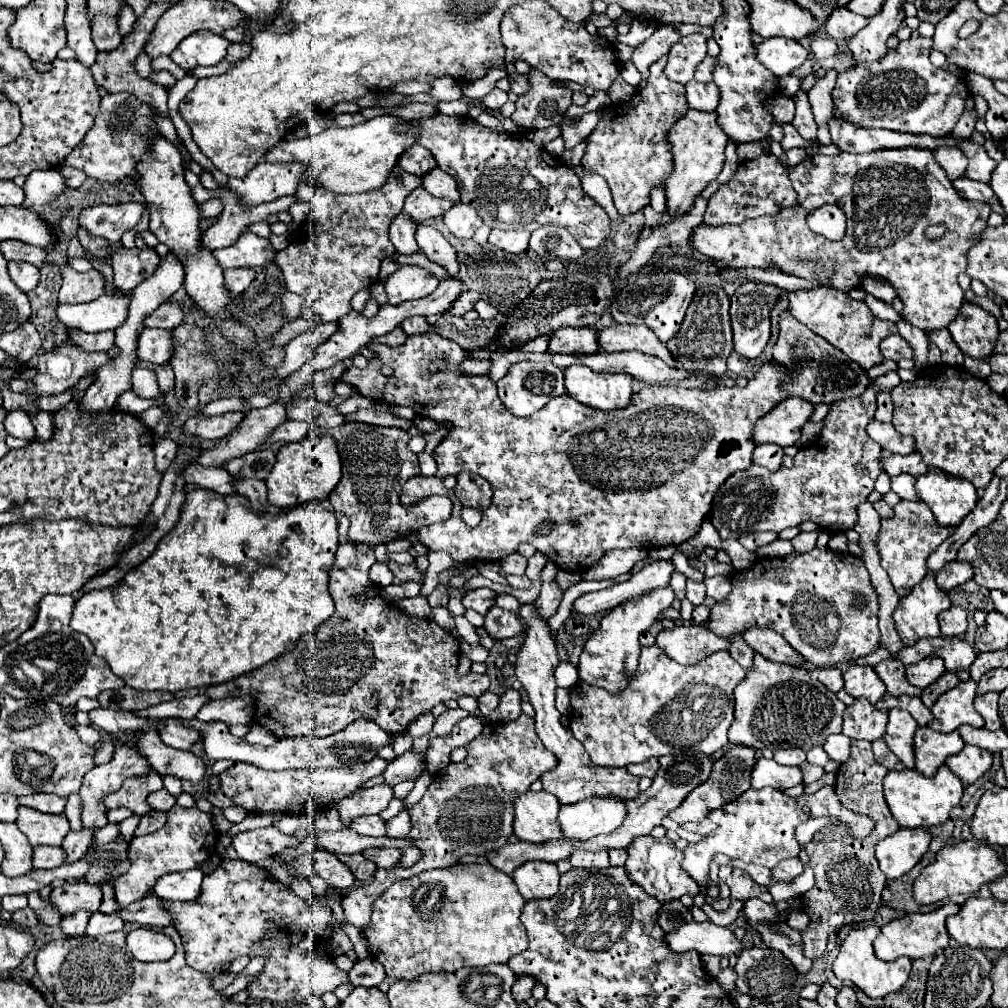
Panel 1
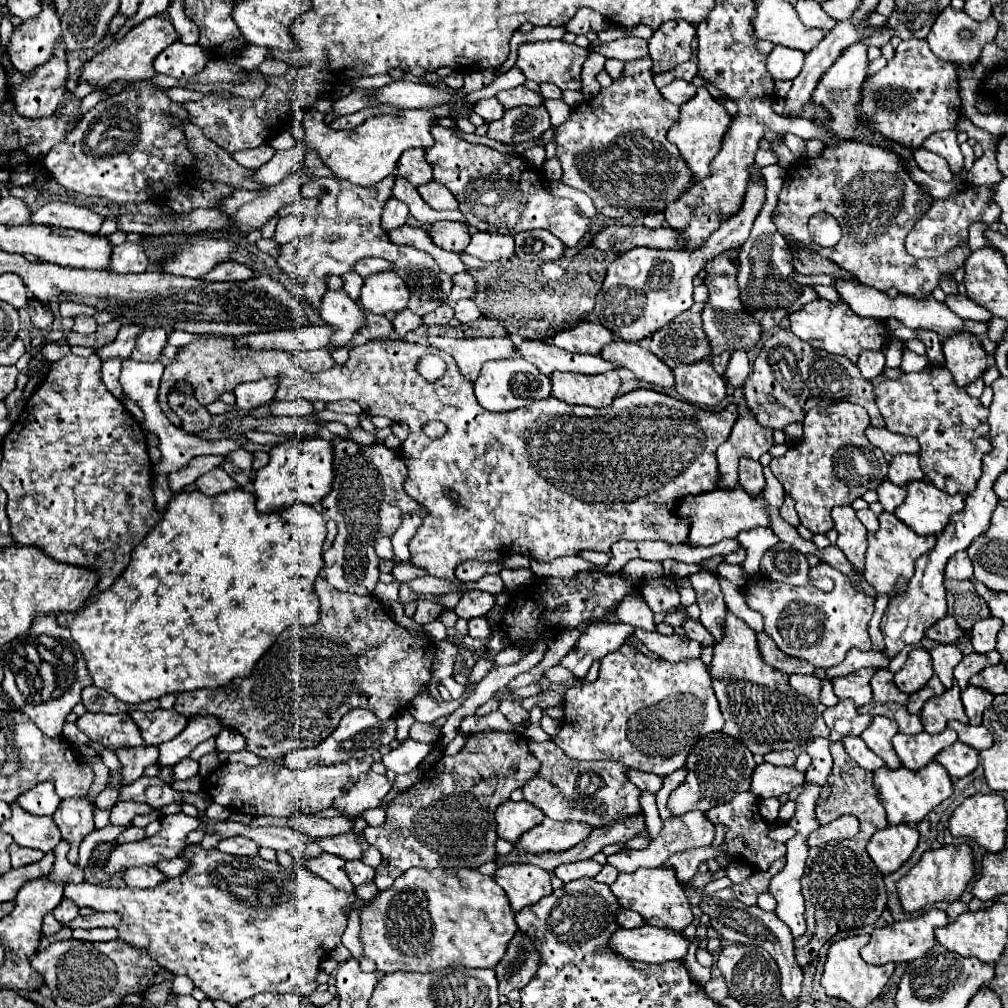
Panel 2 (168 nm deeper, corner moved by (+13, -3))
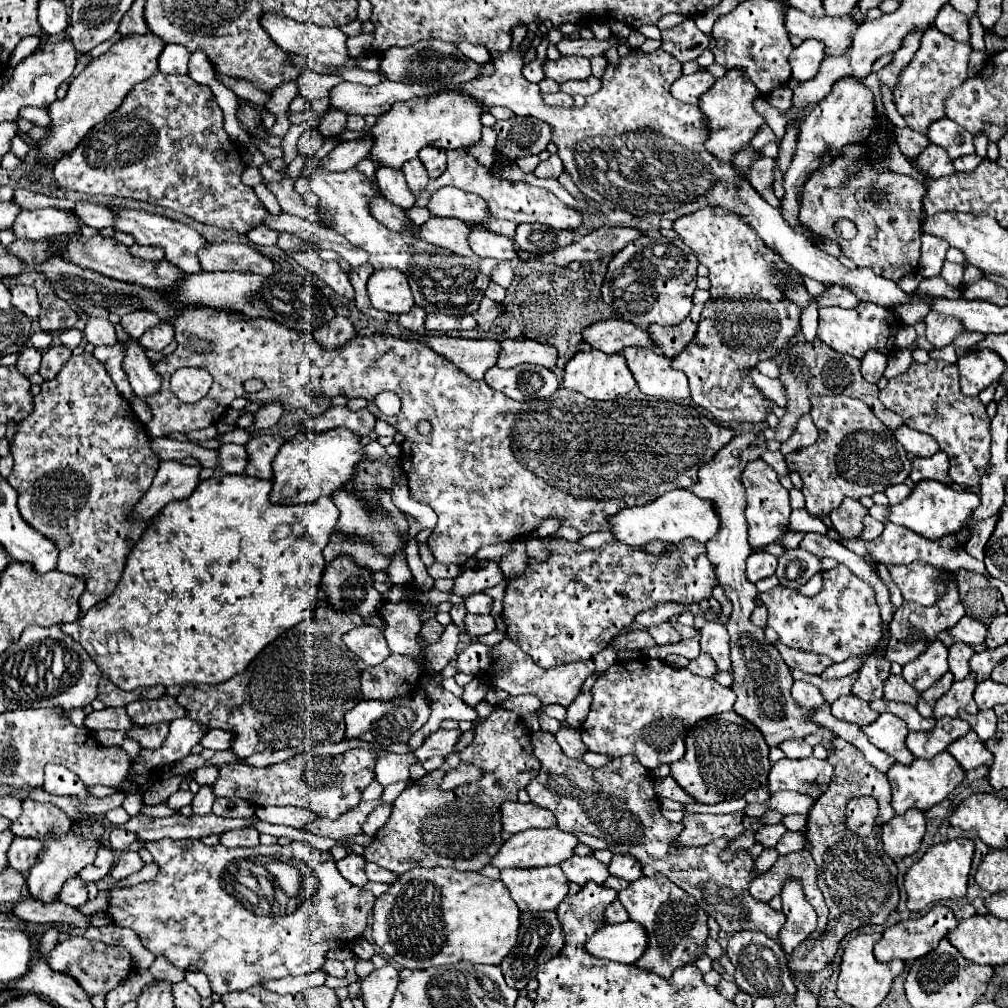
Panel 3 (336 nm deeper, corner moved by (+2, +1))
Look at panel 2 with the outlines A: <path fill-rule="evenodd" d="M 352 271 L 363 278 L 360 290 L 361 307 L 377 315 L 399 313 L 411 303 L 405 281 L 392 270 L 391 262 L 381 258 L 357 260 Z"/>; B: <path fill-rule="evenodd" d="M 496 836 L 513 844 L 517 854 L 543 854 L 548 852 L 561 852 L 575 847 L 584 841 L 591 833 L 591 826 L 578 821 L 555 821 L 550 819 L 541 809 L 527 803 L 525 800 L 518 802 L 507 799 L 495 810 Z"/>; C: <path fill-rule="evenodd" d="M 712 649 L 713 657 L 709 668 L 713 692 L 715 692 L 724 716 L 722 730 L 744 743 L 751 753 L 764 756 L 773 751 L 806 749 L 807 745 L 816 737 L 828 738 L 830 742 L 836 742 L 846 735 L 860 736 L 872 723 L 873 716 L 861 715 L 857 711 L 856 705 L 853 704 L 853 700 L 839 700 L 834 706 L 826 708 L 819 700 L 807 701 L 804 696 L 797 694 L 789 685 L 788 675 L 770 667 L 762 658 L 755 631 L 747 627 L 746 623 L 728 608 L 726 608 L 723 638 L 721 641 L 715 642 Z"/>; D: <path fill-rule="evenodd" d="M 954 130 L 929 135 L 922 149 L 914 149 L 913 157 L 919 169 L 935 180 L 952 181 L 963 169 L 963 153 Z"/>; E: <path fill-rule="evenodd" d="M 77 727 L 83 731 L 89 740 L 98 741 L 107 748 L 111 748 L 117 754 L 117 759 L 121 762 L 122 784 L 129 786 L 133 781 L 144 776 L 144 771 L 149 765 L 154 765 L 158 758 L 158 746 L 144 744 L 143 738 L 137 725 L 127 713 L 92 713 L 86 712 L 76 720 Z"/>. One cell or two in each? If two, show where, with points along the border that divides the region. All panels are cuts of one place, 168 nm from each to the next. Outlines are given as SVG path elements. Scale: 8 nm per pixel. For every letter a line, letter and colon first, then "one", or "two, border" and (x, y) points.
A: two, border (392, 270), (374, 272), (363, 278)
B: two, border (546, 816), (538, 824), (529, 828), (513, 844)
C: two, border (826, 708), (821, 714), (829, 730), (828, 737)
D: two, border (922, 149), (927, 148), (936, 152), (946, 162), (954, 176)
E: two, border (144, 744), (122, 746), (114, 750)

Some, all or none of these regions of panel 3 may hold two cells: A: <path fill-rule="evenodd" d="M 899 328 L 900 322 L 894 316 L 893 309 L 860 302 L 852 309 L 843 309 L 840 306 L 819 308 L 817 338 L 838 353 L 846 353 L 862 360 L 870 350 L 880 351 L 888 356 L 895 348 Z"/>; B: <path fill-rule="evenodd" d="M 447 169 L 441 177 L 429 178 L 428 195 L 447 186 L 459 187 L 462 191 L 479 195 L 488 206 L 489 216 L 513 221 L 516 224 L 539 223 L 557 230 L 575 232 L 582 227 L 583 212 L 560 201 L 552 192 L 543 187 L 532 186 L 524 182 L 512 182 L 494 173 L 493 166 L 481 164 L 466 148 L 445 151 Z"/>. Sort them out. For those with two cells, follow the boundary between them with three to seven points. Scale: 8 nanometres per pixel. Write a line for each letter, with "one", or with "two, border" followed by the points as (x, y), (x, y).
A: one
B: one

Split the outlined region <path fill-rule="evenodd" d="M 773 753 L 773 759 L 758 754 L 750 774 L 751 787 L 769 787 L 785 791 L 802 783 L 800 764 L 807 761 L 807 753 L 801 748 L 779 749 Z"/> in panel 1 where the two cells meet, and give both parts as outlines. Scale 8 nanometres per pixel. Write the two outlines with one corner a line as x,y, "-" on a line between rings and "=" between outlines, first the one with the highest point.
801,748
779,749
773,753
773,759
778,764
786,766
800,767
800,764
807,761
807,753
803,752
=
758,754
750,780
751,787
754,789
769,787
785,791
802,783
802,772
800,767
778,764
776,760

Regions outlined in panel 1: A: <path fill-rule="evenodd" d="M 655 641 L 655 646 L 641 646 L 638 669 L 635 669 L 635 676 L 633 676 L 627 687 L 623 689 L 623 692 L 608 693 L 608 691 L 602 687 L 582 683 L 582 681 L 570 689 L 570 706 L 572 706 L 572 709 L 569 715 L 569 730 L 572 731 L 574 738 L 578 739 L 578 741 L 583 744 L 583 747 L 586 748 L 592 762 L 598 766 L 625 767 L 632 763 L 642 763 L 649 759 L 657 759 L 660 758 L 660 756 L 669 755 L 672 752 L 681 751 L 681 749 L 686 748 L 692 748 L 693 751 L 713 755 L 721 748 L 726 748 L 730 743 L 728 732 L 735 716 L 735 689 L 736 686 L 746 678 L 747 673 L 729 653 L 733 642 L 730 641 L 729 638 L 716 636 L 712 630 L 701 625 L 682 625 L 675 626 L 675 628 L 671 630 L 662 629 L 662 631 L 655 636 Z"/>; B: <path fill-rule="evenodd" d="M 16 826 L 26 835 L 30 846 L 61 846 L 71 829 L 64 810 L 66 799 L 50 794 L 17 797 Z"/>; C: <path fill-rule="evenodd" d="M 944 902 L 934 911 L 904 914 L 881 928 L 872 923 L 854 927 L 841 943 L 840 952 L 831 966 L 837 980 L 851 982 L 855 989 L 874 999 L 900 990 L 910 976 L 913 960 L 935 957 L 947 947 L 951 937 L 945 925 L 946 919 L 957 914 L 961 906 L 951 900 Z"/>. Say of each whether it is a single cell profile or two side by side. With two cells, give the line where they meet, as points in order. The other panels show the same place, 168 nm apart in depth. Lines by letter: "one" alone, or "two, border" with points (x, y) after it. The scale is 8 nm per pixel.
A: two, border (656, 645), (668, 656), (682, 664), (693, 664), (719, 650), (728, 651)
B: two, border (19, 806), (23, 805), (46, 813), (62, 813)
C: two, border (881, 928), (872, 943), (874, 953), (885, 961), (900, 956), (906, 956), (912, 961)

